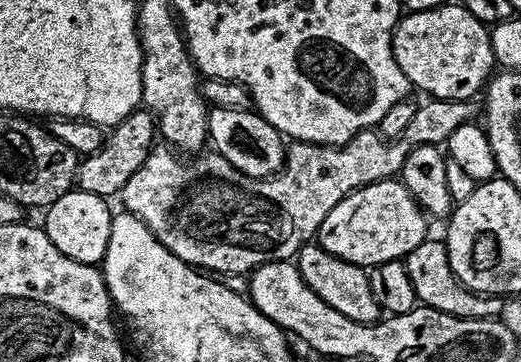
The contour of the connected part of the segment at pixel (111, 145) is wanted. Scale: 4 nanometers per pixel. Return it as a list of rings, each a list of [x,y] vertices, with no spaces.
[[[145,108],[135,110],[125,120],[112,127],[99,149],[80,161],[76,174],[76,187],[102,198],[118,195],[133,173],[141,168],[156,138],[157,122],[154,115]]]

